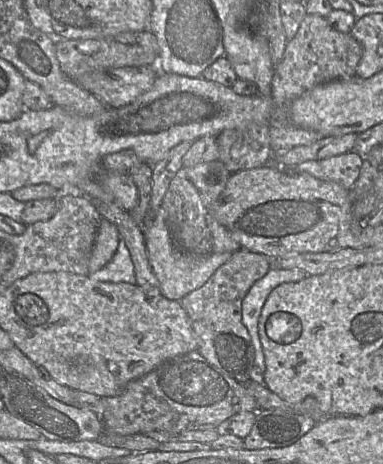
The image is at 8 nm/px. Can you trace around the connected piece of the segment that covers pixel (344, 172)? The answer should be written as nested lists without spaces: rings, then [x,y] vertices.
[[[352,150],[321,160],[307,160],[293,168],[285,169],[308,173],[324,181],[339,183],[351,190],[360,175],[362,165],[363,158]]]

